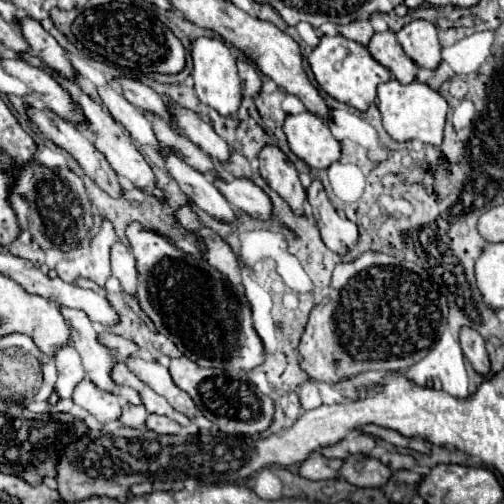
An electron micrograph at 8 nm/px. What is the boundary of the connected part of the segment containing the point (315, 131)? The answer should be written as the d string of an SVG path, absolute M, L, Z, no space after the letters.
M301 112L301 114L295 114L295 116L287 116L285 124L283 124L283 132L287 136L291 152L299 160L303 160L309 168L329 168L341 156L341 144L333 138L329 126L319 116L315 116L311 112Z

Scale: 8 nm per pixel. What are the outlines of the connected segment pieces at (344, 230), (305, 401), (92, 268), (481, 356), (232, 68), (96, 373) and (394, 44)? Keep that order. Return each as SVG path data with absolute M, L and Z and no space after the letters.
M311 182L311 188L307 190L307 200L313 208L325 246L337 252L339 256L345 256L351 248L355 248L359 238L357 224L351 220L341 220L341 216L335 212L333 204L329 202L321 182Z
M313 380L303 382L303 386L301 386L301 390L299 390L299 400L301 400L301 406L303 406L305 410L311 410L311 408L321 406L319 390L317 390L317 384L315 384Z
M103 218L101 230L91 238L89 250L73 260L73 262L61 262L55 270L61 280L65 282L75 282L75 278L89 278L99 286L105 286L107 278L111 276L111 266L109 266L109 248L111 242L115 242L115 230L107 218Z
M463 328L461 330L461 348L469 364L475 368L475 372L485 376L491 364L489 364L489 356L485 350L485 340L481 338L481 334L475 332L473 328Z
M199 38L193 44L191 58L193 58L193 80L195 80L197 98L203 104L215 108L221 116L235 114L243 100L243 92L241 92L241 80L237 74L235 58L227 48L227 44L219 38Z
M61 308L61 314L71 330L73 348L79 352L79 356L83 360L83 368L87 370L89 378L99 388L111 392L113 382L111 382L109 372L111 372L111 362L115 362L115 358L111 354L107 354L107 350L103 350L103 346L99 346L97 328L91 324L87 314L83 314L81 310Z
M387 30L387 32L373 34L373 38L367 44L367 50L379 64L383 64L395 76L397 82L409 84L415 80L419 66L415 66L415 62L407 58L393 32Z

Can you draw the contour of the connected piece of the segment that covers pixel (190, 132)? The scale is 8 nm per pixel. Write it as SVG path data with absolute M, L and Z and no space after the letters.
M171 108L171 114L175 114L175 122L179 122L179 130L183 130L183 134L191 142L195 142L205 154L209 154L219 162L229 160L231 150L227 142L221 136L217 136L215 130L209 124L205 124L195 112L183 108Z

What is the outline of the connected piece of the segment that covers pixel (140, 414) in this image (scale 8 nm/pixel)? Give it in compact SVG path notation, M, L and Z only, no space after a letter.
M125 404L125 406L123 406L123 414L121 414L121 422L123 422L125 426L139 428L141 424L145 424L147 416L149 416L149 414L147 414L147 410L145 410L143 404L139 404L139 406L135 406L135 404Z

